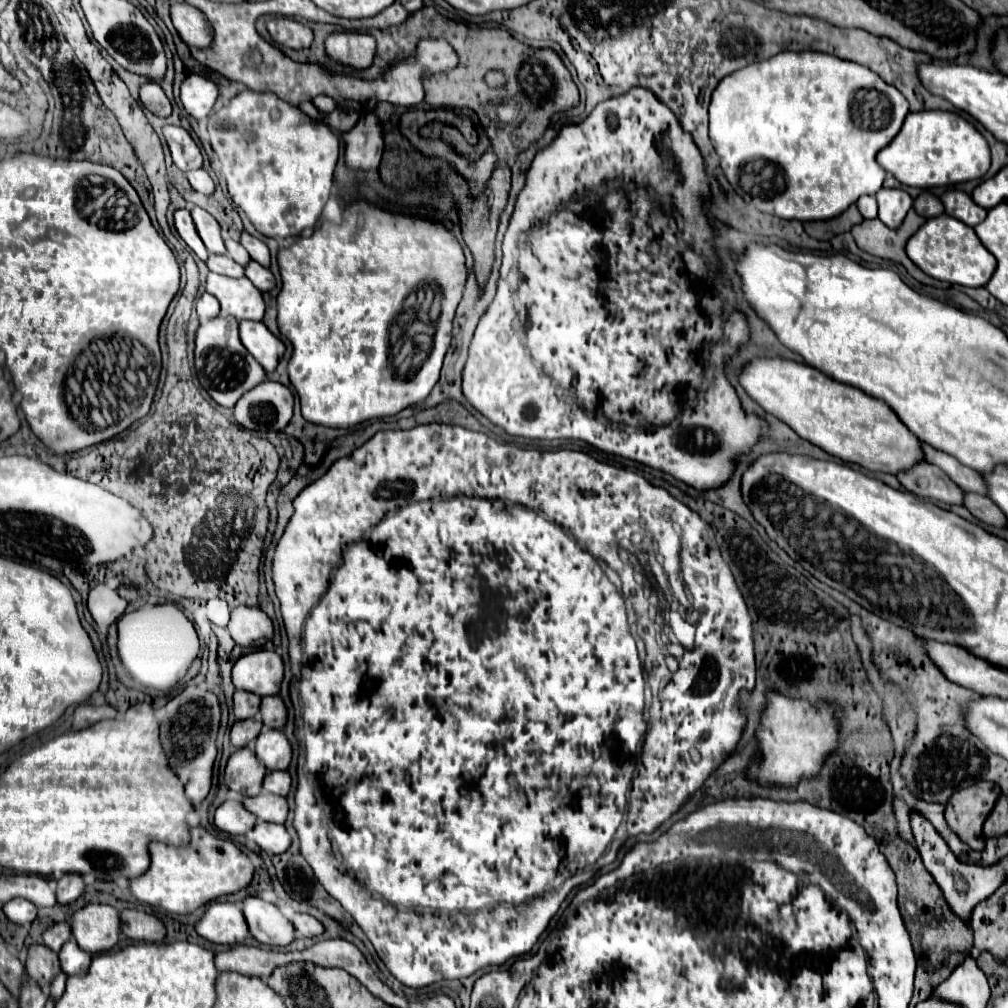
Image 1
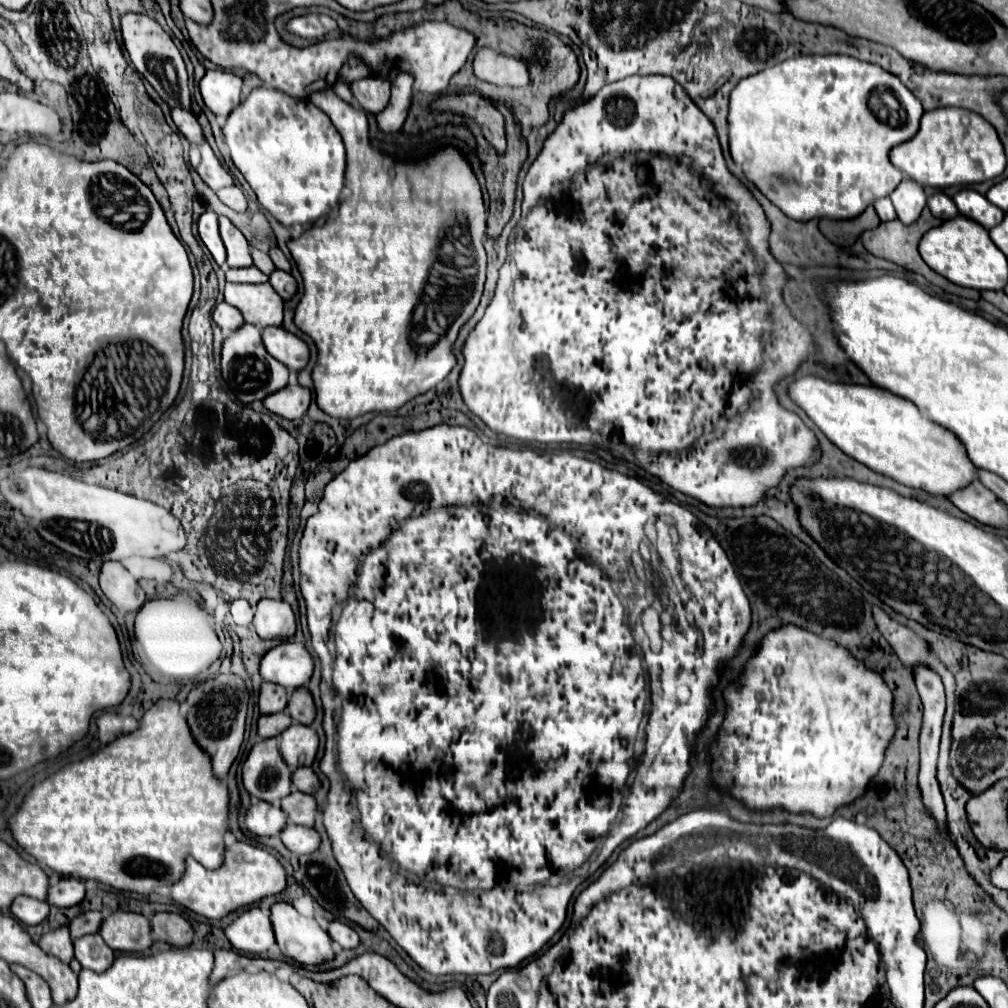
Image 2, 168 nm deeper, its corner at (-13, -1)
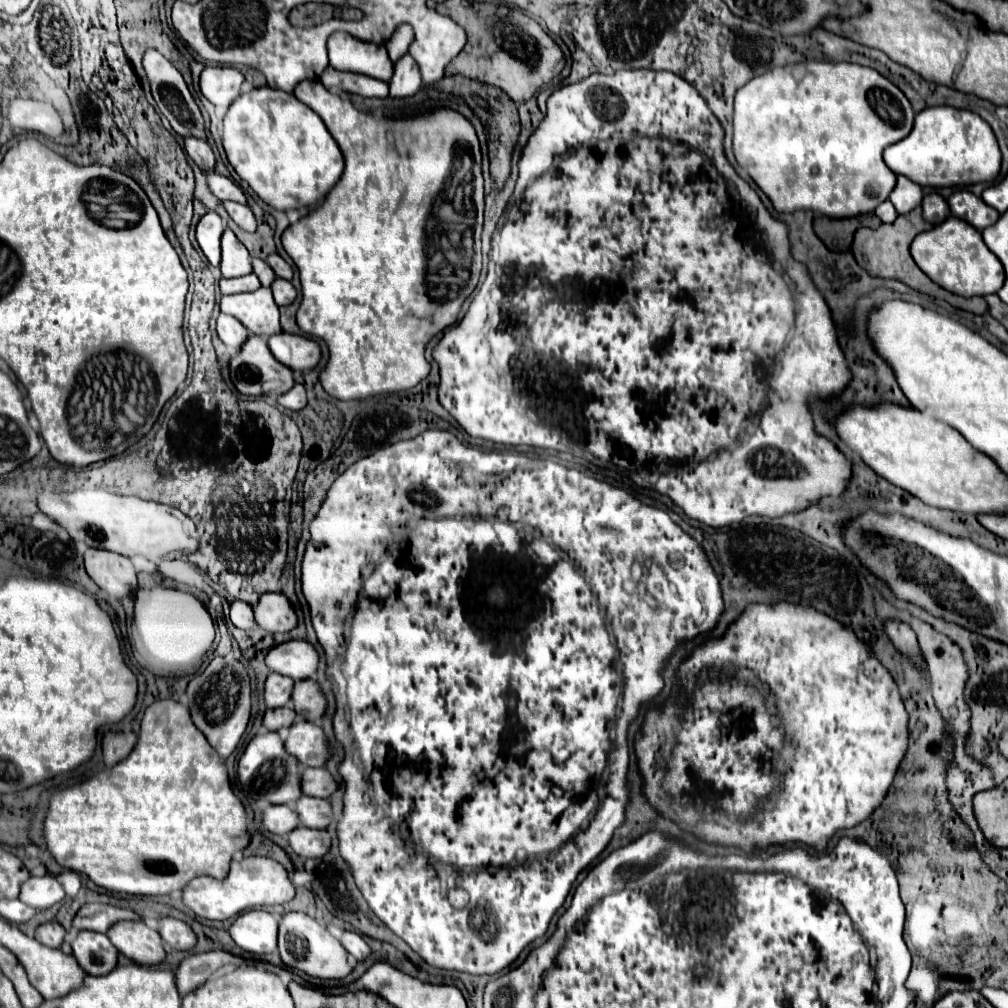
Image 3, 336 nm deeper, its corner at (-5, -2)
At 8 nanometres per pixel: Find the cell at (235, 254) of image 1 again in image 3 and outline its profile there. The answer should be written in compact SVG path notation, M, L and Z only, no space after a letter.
M254 258L252 264L254 264L254 274L262 282L262 286L272 286L272 282L276 280L276 274L272 272L272 268L264 260L260 260L260 258Z

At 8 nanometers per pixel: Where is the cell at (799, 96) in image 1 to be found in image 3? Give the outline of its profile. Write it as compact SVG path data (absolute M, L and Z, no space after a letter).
M800 62L790 66L778 66L758 78L752 78L748 84L744 84L736 92L734 100L734 156L740 166L746 168L746 172L756 180L756 184L768 194L774 208L780 212L794 212L794 210L812 210L830 218L852 218L860 214L868 214L876 210L884 200L888 200L890 192L896 184L896 174L884 164L882 152L886 146L906 138L914 124L914 110L908 102L908 98L902 94L898 86L894 86L888 78L880 76L872 68L856 66L856 64L834 64L834 62Z

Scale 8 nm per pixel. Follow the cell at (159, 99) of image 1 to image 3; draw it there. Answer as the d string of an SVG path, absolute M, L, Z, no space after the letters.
M184 138L186 142L186 152L188 156L202 168L202 170L214 170L216 168L216 156L212 152L212 148L198 140L198 138Z

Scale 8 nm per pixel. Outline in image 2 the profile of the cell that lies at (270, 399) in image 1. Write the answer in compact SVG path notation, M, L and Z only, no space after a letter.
M286 385L280 391L268 395L262 405L272 413L282 419L300 419L304 417L308 405L310 405L310 391L302 385Z

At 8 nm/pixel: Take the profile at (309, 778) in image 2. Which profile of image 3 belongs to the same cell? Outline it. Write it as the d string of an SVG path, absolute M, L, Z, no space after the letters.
M304 768L302 770L302 792L316 798L330 798L338 790L338 782L326 768Z

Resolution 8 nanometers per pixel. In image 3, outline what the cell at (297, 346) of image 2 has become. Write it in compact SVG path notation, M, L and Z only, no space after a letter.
M282 332L282 334L270 336L268 346L270 346L270 352L276 356L276 360L286 364L292 370L316 368L316 364L322 358L322 350L318 342L304 336Z

